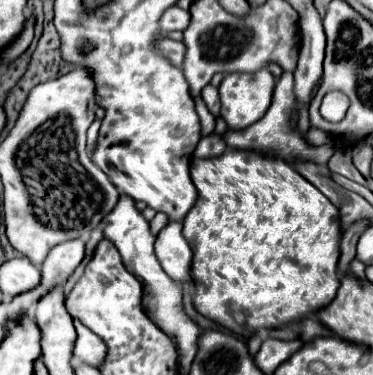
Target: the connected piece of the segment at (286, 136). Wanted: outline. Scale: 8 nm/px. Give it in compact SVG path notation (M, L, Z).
M284 72L282 78L276 82L276 90L274 90L274 98L272 98L272 106L268 108L268 112L264 114L262 120L258 120L256 124L248 126L246 130L228 130L224 140L228 144L228 148L236 148L236 150L254 150L260 152L262 156L278 156L280 160L292 164L292 160L306 160L306 162L316 162L322 164L322 148L318 146L308 146L304 142L304 138L300 136L300 132L292 126L290 114L296 108L296 98L294 98L294 78L290 72Z

